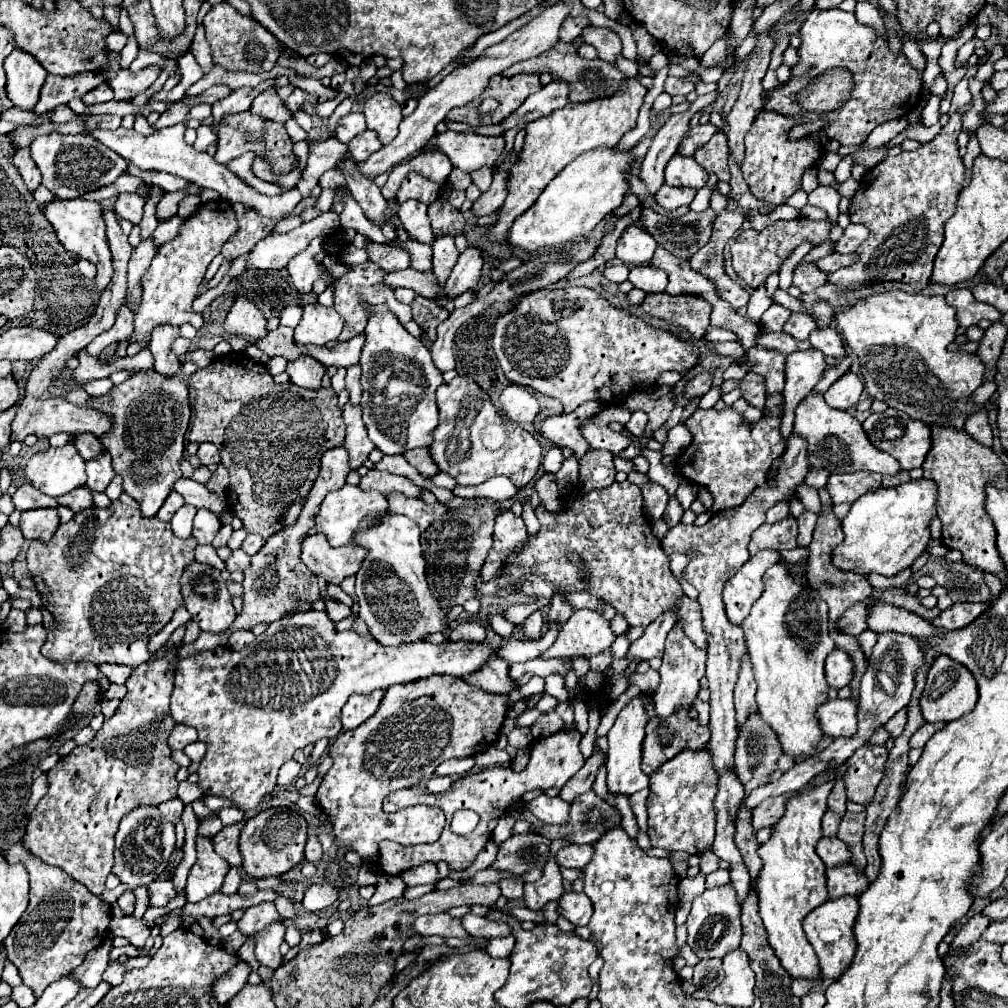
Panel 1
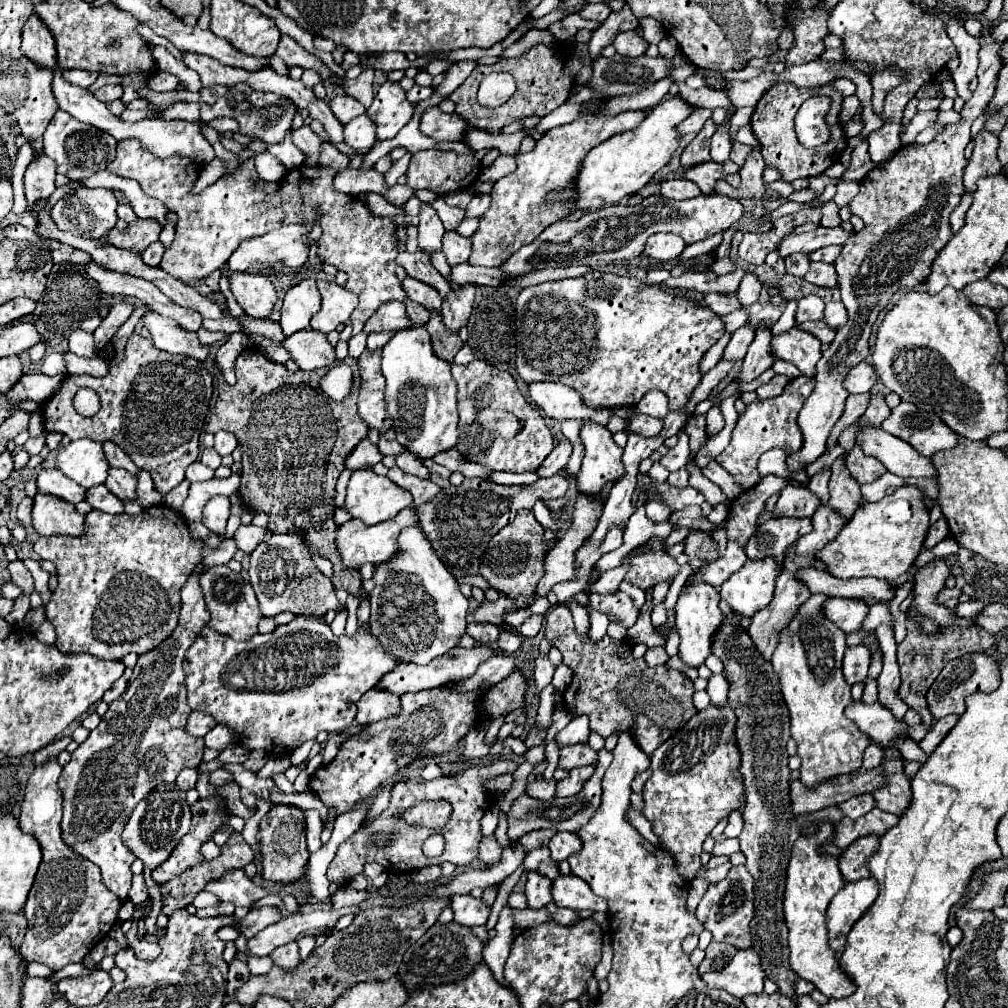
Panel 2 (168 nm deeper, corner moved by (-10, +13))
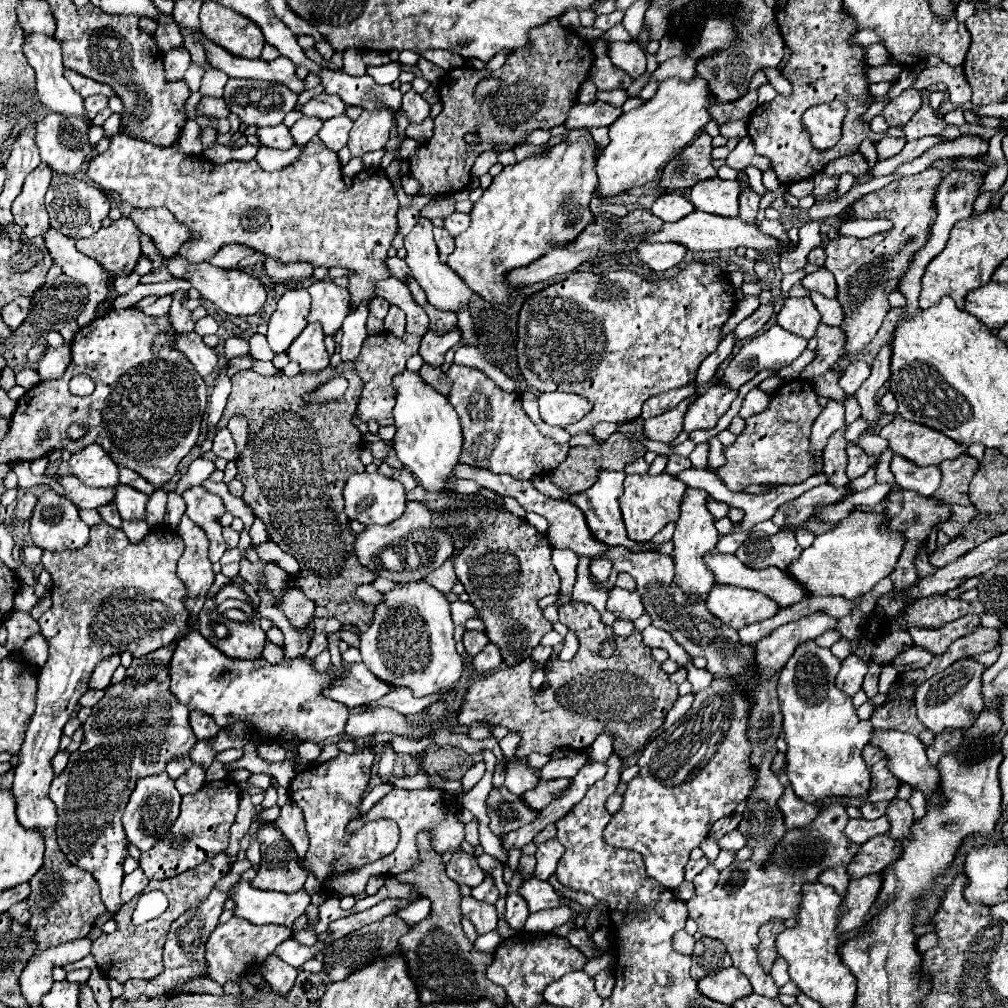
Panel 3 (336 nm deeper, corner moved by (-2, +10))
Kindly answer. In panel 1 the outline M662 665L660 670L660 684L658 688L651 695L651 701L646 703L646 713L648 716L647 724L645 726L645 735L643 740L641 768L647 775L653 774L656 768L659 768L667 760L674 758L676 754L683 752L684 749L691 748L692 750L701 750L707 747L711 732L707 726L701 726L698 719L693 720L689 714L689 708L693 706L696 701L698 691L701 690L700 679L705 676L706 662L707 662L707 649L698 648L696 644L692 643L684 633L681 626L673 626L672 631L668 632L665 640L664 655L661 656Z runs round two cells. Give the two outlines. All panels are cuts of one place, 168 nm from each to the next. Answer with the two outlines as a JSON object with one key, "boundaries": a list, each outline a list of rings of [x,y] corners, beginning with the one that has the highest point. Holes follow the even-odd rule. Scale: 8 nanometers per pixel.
{"boundaries":[[[[675,625],[666,636],[665,651],[661,659],[662,665],[657,670],[660,673],[660,684],[650,697],[655,705],[656,715],[661,719],[669,719],[673,712],[691,708],[696,701],[698,691],[701,690],[700,679],[705,676],[707,649],[698,648],[686,637],[683,627]]],[[[653,701],[646,703],[646,713],[648,716],[645,726],[645,735],[643,740],[641,768],[647,775],[653,774],[656,768],[659,768],[667,760],[674,758],[676,754],[683,752],[684,749],[701,750],[707,747],[711,732],[707,726],[701,726],[698,719],[693,720],[689,714],[689,708],[681,708],[673,712],[669,719],[661,719],[656,715]]]]}

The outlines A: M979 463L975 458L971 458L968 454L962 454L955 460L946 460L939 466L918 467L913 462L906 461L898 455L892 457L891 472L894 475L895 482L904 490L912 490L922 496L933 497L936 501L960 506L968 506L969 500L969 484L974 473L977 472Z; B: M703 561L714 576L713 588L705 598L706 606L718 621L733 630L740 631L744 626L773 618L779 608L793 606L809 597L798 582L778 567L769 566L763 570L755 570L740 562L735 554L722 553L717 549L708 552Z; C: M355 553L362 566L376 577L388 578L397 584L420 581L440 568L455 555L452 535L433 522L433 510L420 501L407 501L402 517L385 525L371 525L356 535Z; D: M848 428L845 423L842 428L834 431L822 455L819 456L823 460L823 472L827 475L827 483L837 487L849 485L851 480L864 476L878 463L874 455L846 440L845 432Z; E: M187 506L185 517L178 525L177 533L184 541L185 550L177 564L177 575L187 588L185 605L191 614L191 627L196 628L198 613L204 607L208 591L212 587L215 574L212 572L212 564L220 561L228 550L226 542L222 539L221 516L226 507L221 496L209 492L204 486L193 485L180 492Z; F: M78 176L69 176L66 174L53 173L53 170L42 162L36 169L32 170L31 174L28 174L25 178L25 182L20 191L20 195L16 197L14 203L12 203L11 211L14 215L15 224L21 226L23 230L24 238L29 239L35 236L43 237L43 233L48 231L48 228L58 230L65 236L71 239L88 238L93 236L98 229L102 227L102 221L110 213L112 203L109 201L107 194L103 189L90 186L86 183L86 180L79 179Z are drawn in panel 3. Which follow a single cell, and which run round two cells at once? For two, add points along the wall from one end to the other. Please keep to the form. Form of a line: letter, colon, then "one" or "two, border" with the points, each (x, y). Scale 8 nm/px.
A: two, border (939, 466), (941, 482), (933, 492), (933, 496)
B: two, border (714, 585), (734, 585), (754, 589), (769, 597), (779, 607)
C: one
D: two, border (848, 442), (845, 447), (847, 458), (845, 474), (850, 480)
E: two, border (185, 517), (187, 516), (205, 531), (209, 541), (208, 559), (212, 563)
F: two, border (53, 173), (44, 195), (45, 210), (50, 226)

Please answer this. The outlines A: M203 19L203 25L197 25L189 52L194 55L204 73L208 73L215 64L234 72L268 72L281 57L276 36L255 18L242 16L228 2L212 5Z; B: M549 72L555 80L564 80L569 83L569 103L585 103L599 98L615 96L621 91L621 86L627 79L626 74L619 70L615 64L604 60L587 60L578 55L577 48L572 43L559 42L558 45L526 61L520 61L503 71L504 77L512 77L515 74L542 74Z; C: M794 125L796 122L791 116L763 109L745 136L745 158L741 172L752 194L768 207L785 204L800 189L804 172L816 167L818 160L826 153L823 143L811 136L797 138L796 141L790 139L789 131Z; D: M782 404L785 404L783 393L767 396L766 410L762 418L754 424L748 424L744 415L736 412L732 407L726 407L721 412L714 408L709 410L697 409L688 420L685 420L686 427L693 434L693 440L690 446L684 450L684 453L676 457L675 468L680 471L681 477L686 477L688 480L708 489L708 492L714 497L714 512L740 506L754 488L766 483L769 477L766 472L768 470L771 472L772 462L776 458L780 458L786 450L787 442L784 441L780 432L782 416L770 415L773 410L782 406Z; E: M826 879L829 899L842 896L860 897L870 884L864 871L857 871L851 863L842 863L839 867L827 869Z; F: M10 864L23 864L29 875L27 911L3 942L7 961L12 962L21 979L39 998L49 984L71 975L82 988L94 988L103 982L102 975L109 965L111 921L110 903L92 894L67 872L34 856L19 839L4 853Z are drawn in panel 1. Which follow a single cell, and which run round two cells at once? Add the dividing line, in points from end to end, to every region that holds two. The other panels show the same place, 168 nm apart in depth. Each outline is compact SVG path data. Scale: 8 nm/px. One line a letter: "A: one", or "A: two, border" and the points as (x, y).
A: two, border (203, 24), (210, 55), (215, 63)
B: one
C: one
D: one
E: one
F: two, border (107, 937), (97, 948), (92, 949), (85, 956), (71, 974)

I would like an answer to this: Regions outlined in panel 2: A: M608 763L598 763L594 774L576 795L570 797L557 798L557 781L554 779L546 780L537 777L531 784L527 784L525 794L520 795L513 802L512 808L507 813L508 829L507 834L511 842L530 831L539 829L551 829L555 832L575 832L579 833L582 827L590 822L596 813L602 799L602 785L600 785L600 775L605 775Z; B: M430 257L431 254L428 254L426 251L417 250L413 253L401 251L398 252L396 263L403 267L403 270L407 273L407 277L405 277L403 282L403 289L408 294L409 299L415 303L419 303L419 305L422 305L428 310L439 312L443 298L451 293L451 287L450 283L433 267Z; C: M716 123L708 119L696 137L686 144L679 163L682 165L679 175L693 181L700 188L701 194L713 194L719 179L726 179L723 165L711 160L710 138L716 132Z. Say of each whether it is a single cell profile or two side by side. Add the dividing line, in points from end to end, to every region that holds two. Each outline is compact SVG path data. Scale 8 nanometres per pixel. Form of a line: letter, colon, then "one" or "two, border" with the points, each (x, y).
A: two, border (525, 794), (545, 801), (551, 801), (556, 798)
B: two, border (407, 276), (418, 278), (431, 285), (442, 298)
C: two, border (710, 160), (696, 164), (682, 168)

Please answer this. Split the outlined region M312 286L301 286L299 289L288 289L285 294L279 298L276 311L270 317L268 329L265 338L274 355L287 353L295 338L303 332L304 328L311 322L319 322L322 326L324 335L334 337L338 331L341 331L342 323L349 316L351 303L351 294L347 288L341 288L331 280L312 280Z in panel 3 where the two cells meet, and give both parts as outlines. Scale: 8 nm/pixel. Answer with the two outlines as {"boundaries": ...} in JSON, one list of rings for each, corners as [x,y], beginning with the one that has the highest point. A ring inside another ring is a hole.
{"boundaries":[[[[312,280],[312,286],[306,286],[311,296],[311,306],[307,321],[319,322],[324,335],[334,337],[341,331],[342,323],[349,316],[351,294],[347,288],[341,288],[331,280]]],[[[304,285],[299,289],[288,289],[279,298],[265,336],[274,355],[287,353],[294,339],[306,328],[310,306],[311,296]]]]}

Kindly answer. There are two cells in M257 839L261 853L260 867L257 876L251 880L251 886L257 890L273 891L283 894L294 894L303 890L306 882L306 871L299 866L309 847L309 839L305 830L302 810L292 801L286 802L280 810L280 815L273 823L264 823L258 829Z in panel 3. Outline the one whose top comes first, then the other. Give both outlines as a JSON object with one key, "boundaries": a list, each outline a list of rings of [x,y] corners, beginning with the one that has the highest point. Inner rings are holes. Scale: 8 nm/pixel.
{"boundaries":[[[[292,801],[286,802],[280,810],[280,815],[274,819],[273,826],[292,845],[299,859],[302,859],[309,847],[302,810]]],[[[264,823],[258,829],[257,839],[261,860],[251,886],[283,894],[303,890],[307,872],[299,866],[299,856],[273,823]]]]}

